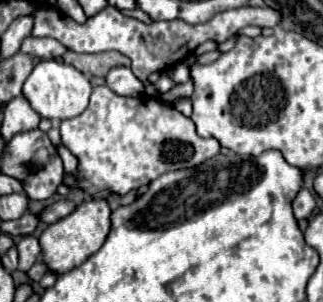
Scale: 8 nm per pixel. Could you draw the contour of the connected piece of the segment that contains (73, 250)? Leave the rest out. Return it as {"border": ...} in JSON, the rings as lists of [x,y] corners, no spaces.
{"border":[[[89,199],[83,201],[73,213],[63,217],[61,221],[47,225],[43,235],[39,237],[41,249],[45,253],[45,263],[55,273],[67,273],[73,267],[79,267],[91,253],[99,251],[103,241],[107,239],[107,233],[111,231],[111,207],[107,199]]]}

